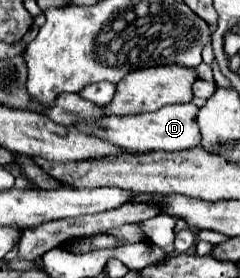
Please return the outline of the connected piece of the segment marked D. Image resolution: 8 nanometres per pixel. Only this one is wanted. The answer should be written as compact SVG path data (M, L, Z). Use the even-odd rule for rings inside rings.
M179 103L179 105L165 105L153 113L141 113L141 115L129 115L129 117L101 117L97 121L81 121L73 129L93 135L101 141L107 141L115 147L123 147L135 153L143 151L181 151L181 149L193 149L201 141L199 127L195 123L197 119L197 107L193 103Z

